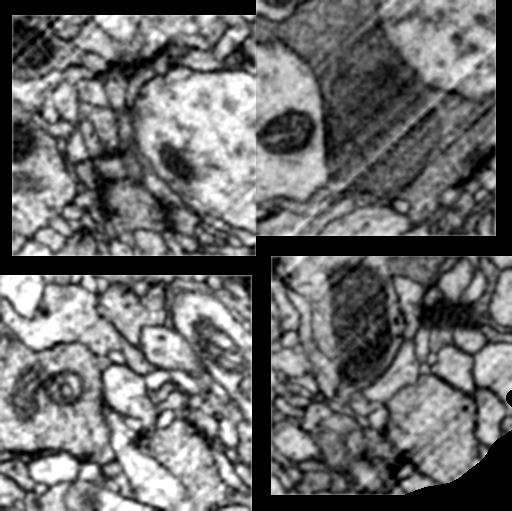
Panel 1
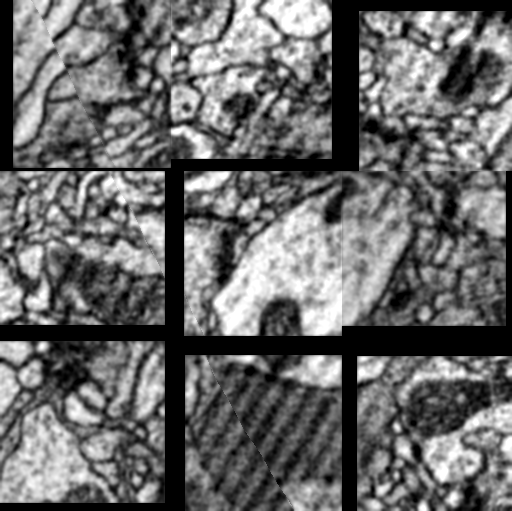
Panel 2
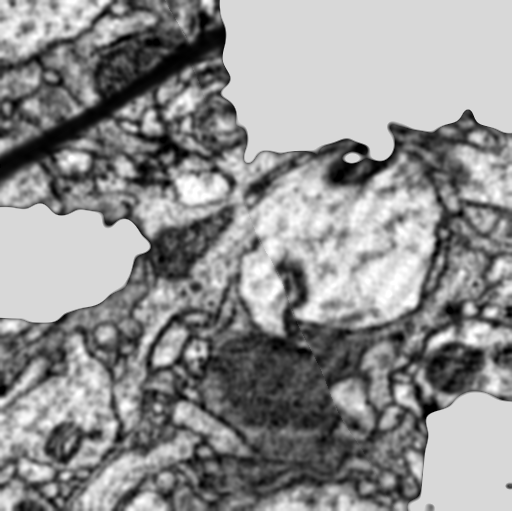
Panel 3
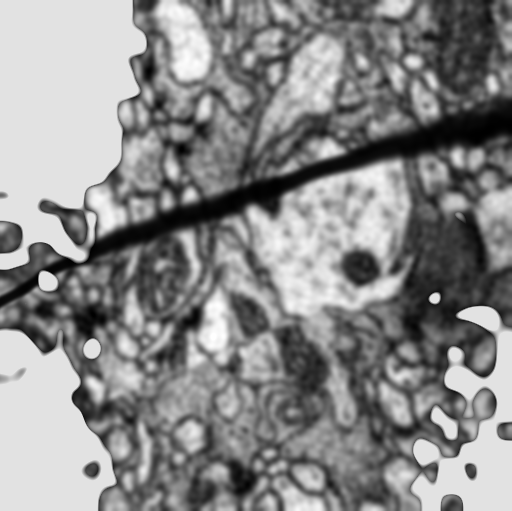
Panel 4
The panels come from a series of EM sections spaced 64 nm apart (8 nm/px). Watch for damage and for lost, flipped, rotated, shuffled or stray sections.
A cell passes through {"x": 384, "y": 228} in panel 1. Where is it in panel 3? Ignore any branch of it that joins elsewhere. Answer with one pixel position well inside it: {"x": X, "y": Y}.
{"x": 167, "y": 352}

